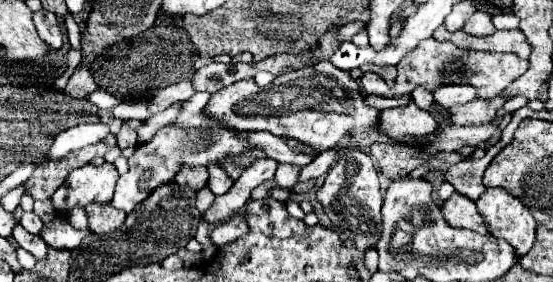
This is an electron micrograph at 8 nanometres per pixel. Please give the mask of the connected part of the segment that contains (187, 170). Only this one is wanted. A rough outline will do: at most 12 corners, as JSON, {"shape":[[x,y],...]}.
{"shape":[[183,166],[175,182],[201,190],[207,184],[203,166]]}

